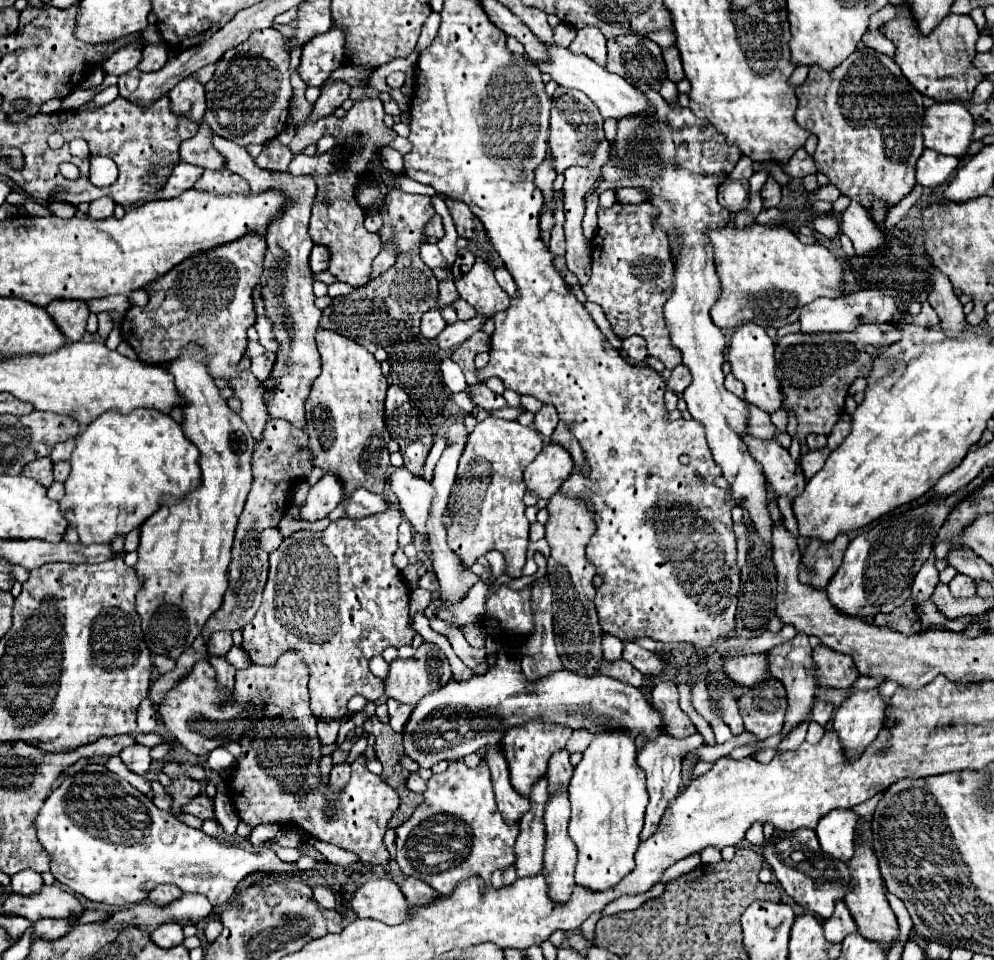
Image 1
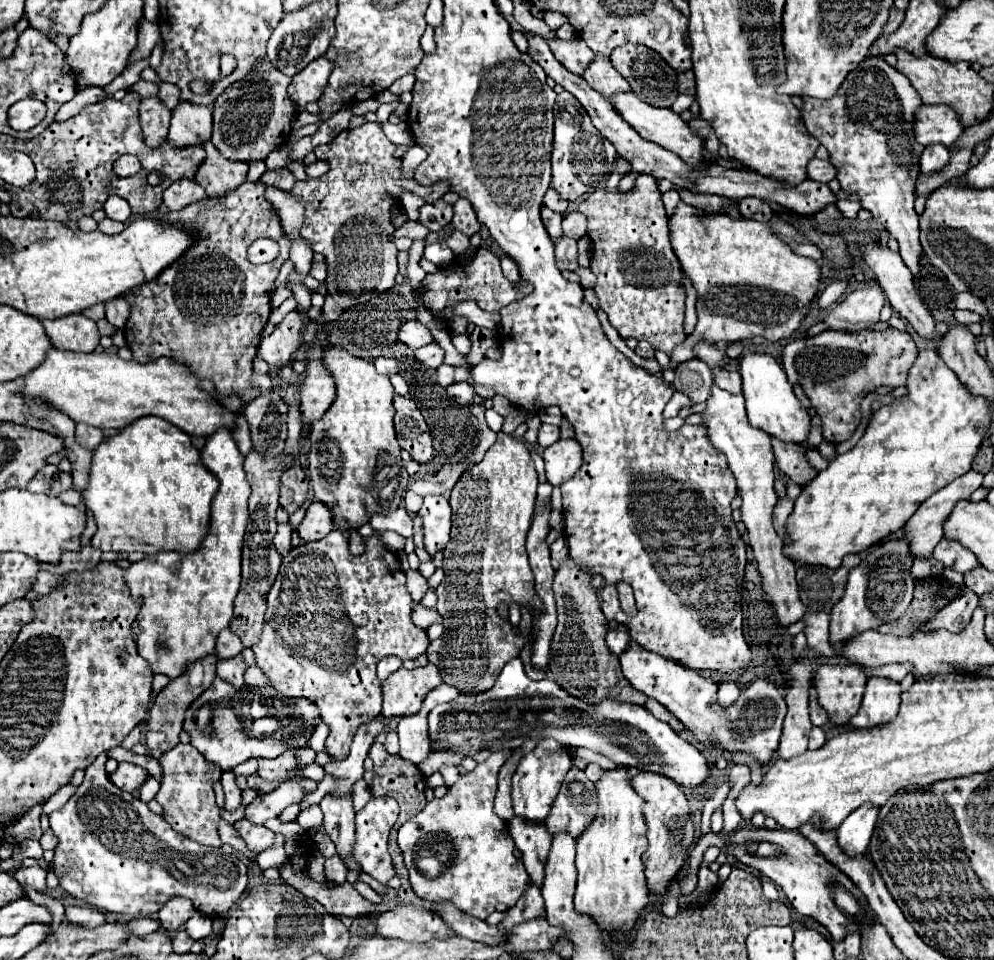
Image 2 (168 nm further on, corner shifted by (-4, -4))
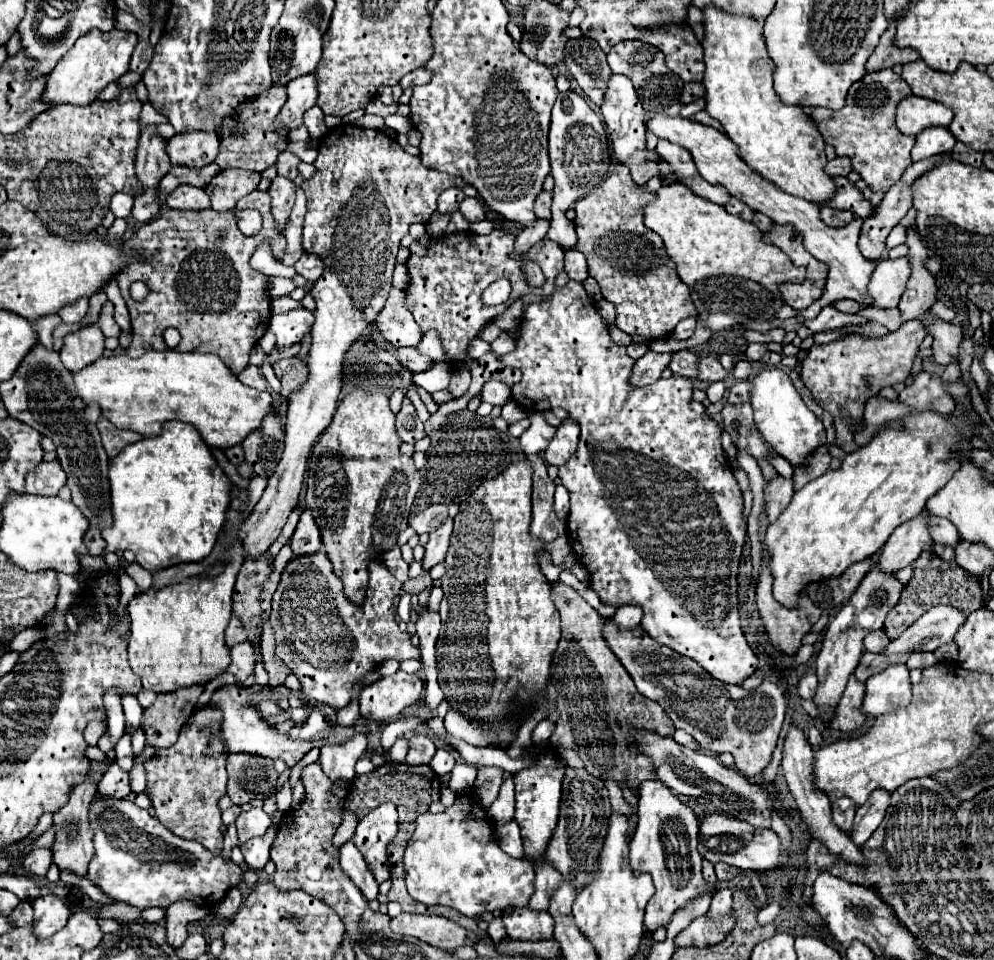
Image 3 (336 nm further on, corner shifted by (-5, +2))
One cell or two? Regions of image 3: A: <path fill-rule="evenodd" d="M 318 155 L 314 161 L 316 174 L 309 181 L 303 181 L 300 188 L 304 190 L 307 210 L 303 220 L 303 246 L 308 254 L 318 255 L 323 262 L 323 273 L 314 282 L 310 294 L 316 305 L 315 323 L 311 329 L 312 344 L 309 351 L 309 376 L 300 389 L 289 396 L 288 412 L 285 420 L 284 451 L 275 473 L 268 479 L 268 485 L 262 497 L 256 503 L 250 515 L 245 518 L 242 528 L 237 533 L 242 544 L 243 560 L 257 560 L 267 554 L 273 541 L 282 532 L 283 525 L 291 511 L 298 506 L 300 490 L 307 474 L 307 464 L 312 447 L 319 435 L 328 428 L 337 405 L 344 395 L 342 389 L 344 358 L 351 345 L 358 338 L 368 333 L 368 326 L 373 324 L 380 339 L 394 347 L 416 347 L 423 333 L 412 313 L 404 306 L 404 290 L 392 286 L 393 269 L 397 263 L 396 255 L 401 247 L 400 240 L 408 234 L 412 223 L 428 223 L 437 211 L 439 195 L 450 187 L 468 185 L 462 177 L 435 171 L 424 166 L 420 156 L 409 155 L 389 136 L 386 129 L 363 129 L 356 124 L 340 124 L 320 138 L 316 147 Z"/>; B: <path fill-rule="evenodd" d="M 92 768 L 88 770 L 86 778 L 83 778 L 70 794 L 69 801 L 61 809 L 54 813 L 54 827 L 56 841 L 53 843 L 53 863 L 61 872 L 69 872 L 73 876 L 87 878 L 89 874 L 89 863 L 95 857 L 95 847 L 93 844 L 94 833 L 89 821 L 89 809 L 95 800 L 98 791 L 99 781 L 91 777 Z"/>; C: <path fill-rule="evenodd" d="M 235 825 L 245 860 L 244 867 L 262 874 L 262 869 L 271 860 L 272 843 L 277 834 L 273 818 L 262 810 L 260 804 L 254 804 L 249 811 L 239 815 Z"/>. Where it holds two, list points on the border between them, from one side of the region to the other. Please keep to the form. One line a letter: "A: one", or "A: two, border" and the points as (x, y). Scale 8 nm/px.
A: two, border (392, 286), (387, 292), (385, 302), (375, 316), (373, 324)
B: one
C: two, border (272, 826), (262, 835), (253, 836), (240, 845)

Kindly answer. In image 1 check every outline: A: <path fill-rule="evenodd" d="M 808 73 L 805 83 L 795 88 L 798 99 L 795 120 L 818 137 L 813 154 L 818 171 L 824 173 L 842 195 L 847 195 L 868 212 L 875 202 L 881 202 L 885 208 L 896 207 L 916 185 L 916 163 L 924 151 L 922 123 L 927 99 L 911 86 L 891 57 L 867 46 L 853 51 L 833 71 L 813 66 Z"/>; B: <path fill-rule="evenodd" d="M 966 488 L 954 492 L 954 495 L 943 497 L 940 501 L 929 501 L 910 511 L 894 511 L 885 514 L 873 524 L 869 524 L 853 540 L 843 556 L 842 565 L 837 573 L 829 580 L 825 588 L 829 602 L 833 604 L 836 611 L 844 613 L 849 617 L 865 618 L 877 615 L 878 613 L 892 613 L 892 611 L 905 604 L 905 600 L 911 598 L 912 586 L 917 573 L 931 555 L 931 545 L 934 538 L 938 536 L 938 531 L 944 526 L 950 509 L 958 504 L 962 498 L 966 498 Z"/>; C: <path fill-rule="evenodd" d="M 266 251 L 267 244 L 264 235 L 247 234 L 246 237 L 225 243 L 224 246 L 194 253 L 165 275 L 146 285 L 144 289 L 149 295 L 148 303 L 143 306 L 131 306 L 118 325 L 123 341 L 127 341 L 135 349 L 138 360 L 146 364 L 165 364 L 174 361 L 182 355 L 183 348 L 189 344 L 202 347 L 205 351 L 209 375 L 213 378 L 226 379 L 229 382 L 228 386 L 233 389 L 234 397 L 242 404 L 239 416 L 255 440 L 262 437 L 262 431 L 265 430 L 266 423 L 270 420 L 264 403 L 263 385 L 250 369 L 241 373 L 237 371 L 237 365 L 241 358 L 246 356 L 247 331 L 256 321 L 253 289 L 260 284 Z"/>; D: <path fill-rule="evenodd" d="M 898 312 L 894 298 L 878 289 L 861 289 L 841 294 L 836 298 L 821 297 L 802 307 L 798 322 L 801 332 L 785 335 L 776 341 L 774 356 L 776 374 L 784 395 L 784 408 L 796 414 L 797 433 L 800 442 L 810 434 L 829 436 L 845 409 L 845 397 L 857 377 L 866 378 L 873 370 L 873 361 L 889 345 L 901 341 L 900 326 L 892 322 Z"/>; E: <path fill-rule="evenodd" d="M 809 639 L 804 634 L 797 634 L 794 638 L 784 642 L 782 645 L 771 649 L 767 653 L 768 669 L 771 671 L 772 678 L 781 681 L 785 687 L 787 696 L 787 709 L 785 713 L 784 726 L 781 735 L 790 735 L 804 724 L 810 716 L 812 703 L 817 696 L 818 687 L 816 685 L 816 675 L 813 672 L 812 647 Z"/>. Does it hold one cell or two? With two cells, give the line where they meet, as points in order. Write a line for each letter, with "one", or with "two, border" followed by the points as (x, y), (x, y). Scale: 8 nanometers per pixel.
A: one
B: one
C: one
D: two, border (891, 322), (865, 323), (850, 331), (801, 332)
E: one

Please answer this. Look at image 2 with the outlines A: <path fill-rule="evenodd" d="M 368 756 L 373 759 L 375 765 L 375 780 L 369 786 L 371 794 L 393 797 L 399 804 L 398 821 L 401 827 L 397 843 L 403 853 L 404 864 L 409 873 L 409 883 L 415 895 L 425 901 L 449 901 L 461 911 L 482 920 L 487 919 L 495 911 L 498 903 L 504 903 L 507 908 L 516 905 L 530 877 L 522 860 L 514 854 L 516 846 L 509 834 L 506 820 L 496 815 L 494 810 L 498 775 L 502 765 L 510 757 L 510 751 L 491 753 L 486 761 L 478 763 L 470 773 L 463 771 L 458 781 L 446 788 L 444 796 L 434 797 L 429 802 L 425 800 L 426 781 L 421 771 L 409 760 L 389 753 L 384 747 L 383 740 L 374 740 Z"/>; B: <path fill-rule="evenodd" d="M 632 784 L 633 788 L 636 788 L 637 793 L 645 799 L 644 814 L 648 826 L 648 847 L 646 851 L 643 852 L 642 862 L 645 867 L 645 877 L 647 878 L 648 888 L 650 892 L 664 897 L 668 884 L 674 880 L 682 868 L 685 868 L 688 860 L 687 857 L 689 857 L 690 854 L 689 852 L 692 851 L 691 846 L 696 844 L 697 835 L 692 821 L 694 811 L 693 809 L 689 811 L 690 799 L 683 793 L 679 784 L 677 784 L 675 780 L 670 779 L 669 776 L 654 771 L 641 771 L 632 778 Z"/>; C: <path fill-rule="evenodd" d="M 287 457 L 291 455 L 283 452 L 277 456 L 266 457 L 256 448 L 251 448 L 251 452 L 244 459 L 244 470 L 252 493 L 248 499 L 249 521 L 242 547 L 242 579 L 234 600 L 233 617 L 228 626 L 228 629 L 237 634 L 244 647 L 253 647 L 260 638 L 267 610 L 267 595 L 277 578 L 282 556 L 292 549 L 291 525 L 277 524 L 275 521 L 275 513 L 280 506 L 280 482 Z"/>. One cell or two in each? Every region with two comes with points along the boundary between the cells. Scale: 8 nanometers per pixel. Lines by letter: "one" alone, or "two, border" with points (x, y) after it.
A: two, border (427, 802), (423, 808), (401, 825)
B: one
C: two, border (278, 524), (272, 538), (272, 543), (282, 555)

